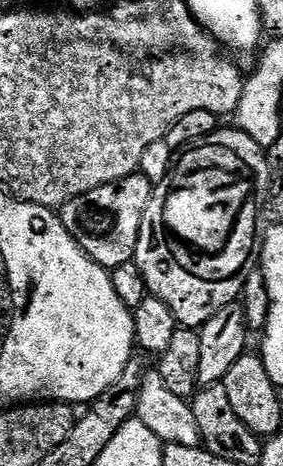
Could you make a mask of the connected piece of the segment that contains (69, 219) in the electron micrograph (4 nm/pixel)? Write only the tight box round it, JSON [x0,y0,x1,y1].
[61,172,152,272]

